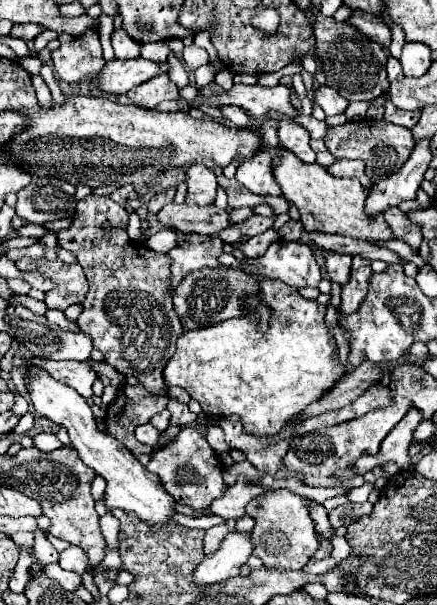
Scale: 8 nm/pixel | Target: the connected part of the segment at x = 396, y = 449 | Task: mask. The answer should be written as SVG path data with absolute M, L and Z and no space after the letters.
M411 409L397 425L395 429L381 441L379 453L375 455L367 455L367 457L359 457L359 461L355 461L355 469L351 469L351 473L335 473L335 479L351 479L355 475L365 475L367 471L373 471L375 467L381 467L385 463L395 463L401 471L413 469L413 461L409 457L409 443L413 441L413 431L419 425L421 417L417 409Z

